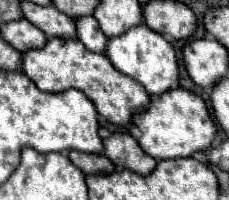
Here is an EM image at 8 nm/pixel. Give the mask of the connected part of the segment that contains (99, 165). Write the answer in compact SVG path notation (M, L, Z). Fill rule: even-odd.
M70 151L68 153L70 161L84 173L112 173L116 167L112 165L112 161L104 155L88 155L88 153L82 153L82 151Z

